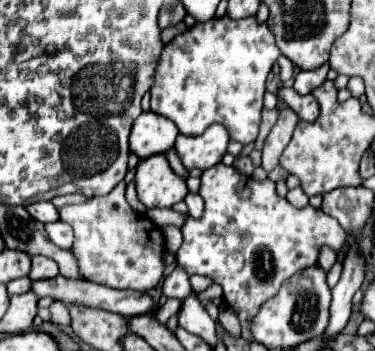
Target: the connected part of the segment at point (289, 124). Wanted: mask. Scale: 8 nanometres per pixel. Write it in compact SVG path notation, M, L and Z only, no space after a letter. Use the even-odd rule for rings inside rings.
M279 100L277 102L277 110L279 110L279 118L275 122L275 126L271 128L267 140L265 140L265 148L263 148L263 164L261 168L265 172L271 172L275 166L279 166L279 156L285 150L285 146L291 140L291 134L299 122L297 114L289 108L287 102Z

